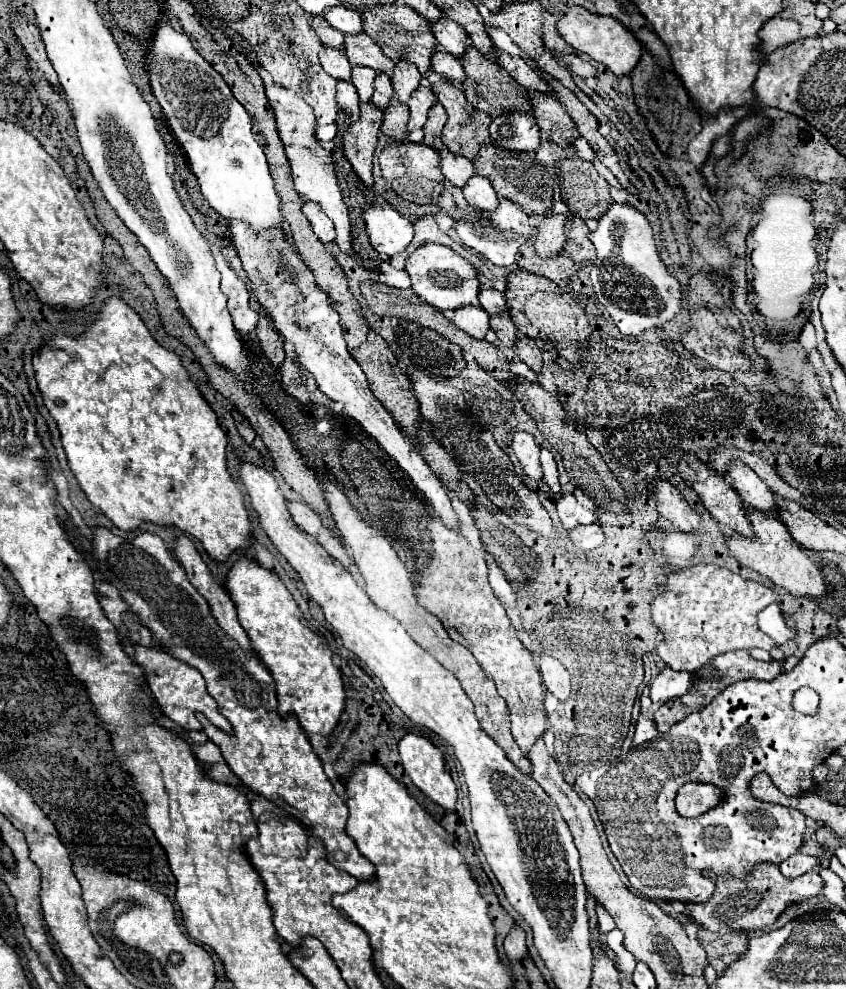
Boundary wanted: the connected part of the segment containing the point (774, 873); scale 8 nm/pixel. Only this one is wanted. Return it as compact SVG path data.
M762 863L752 871L752 875L746 881L732 879L732 877L718 879L718 887L710 901L686 903L686 905L688 905L688 915L694 921L698 921L700 925L704 925L704 929L708 929L708 931L720 931L722 927L728 927L732 931L738 931L738 929L754 931L754 929L772 925L776 921L776 917L790 903L820 895L822 889L824 889L824 883L822 883L820 875L816 875L816 873L804 873L802 877L786 879L780 875L780 869L776 865Z

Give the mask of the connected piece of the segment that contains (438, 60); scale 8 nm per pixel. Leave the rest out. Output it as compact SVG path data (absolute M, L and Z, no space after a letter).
M440 51L434 53L432 69L436 73L440 73L444 79L452 81L452 83L464 83L464 79L466 79L462 63L454 55L450 55L450 53L440 53Z

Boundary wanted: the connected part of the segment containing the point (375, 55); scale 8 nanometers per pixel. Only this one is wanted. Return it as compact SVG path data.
M366 33L346 37L344 53L352 65L364 65L364 67L370 67L374 71L392 73L396 67L396 63L392 59L388 59L382 53L382 49L378 45L374 45L374 41Z

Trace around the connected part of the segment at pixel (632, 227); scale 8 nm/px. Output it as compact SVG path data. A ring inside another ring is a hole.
M614 203L612 209L598 223L600 227L594 233L590 233L590 241L596 247L596 259L592 261L594 267L590 271L590 279L596 297L608 309L616 327L620 323L632 323L632 331L624 335L640 335L646 329L654 329L672 321L672 315L668 315L670 311L664 309L666 301L662 289L658 291L658 287L662 287L662 283L670 279L674 279L674 307L676 307L674 319L676 319L676 315L682 311L682 287L678 279L670 275L668 267L660 259L654 229L648 223L648 219L634 207Z

